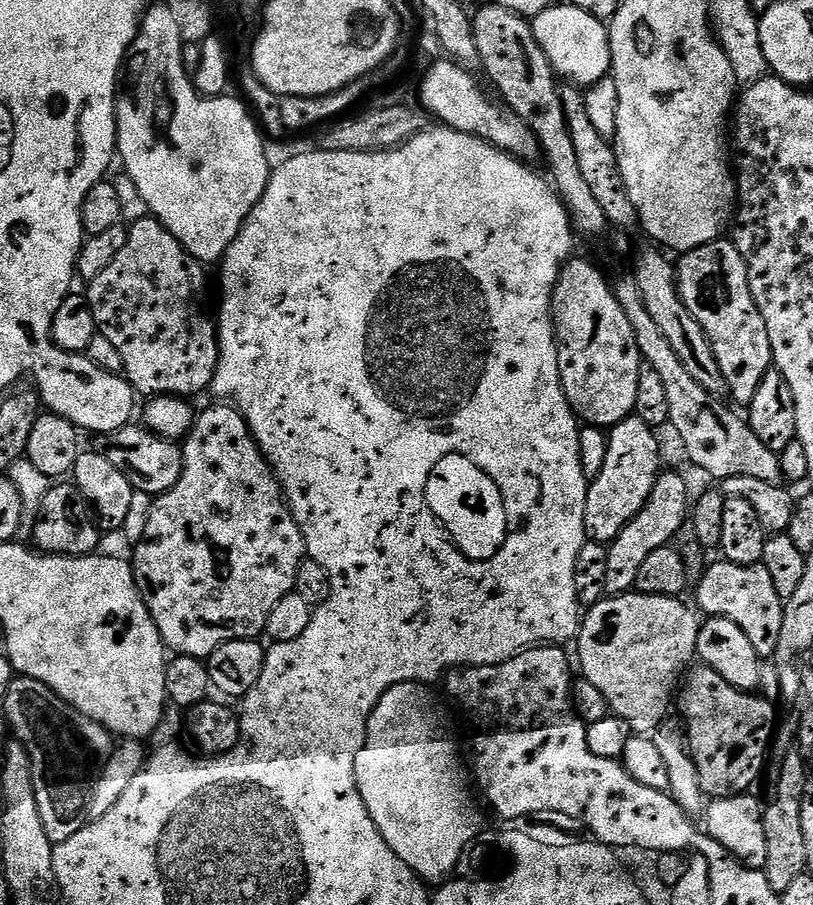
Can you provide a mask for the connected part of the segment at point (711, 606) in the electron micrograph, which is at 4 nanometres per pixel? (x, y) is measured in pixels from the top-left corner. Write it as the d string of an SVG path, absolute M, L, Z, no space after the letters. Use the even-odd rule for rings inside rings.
M725 559L719 563L705 570L696 588L695 607L701 613L704 611L705 617L717 616L738 622L738 627L746 633L746 638L750 638L754 650L758 650L761 658L775 657L778 638L782 638L785 601L778 598L778 590L774 590L774 581L769 572L764 569L763 563L731 564Z

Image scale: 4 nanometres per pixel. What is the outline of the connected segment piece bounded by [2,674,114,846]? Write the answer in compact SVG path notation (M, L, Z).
M26 674L16 678L9 686L9 692L2 699L2 715L8 719L11 735L26 746L30 754L30 766L34 774L34 798L38 798L38 814L42 814L42 826L46 826L46 838L52 845L58 845L74 838L78 830L85 828L90 822L90 809L94 786L106 766L114 747L114 737L102 725L86 718L78 710L74 710L50 686L30 678Z

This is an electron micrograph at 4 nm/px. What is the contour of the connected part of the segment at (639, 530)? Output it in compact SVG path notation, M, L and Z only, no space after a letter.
M661 471L654 482L654 490L650 490L650 498L642 506L642 510L629 524L617 534L616 539L607 545L608 561L606 562L606 593L618 596L635 589L638 570L642 562L646 562L654 550L669 547L672 540L680 532L680 527L690 516L688 502L688 484L676 472Z

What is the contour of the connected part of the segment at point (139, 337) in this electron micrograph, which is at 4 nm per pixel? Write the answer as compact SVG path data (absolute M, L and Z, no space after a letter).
M136 220L128 228L126 246L118 258L102 270L87 285L88 305L94 314L99 335L110 338L124 363L123 375L141 397L179 396L193 398L199 392L207 393L220 357L218 328L196 309L196 299L204 288L205 265L195 260L188 251L163 228L159 220Z

